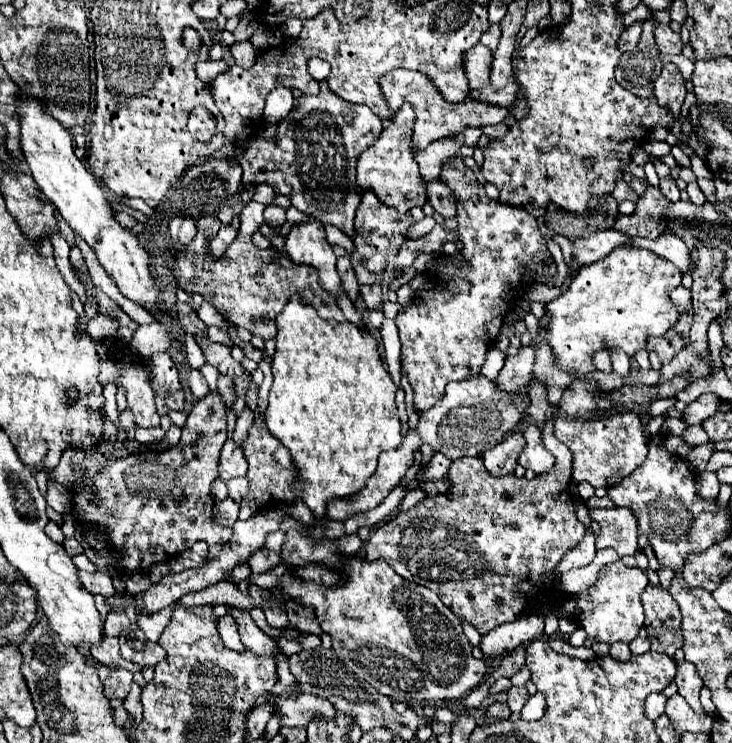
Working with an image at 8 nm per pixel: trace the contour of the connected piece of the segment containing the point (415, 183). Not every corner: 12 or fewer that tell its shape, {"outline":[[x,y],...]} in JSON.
{"outline":[[404,104],[358,158],[356,184],[400,212],[426,202]]}

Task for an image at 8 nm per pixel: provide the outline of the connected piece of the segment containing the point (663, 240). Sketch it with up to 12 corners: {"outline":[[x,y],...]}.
{"outline":[[672,232],[658,238],[632,238],[648,248],[676,264],[684,274],[694,266],[692,250]]}

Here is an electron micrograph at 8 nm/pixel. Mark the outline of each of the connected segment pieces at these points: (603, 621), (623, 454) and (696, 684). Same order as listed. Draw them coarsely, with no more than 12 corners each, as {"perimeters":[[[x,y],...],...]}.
{"perimeters":[[[606,564],[576,602],[588,638],[632,642],[648,578]],[[636,410],[554,418],[574,482],[618,484],[646,458]],[[678,662],[678,692],[690,708],[704,714],[700,704],[702,678],[694,664]]]}

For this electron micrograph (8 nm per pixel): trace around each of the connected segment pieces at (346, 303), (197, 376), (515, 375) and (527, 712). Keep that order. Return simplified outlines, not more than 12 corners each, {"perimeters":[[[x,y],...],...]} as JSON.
{"perimeters":[[[318,220],[294,224],[286,252],[314,266],[346,320],[366,328],[336,272],[336,256]],[[190,370],[190,390],[196,398],[208,394],[208,382],[200,370]],[[536,348],[508,356],[496,382],[520,390],[532,380]],[[540,692],[528,698],[522,720],[538,720],[546,712]]]}

